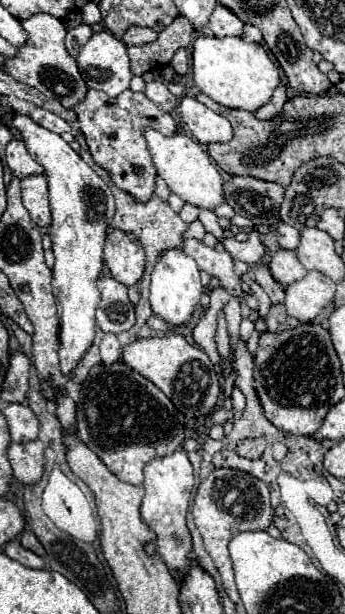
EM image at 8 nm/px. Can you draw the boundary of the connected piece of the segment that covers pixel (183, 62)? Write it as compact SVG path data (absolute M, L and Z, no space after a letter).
M179 48L179 52L175 52L175 56L173 56L173 60L171 60L171 66L175 68L175 72L177 72L179 76L187 74L189 63L187 48Z

